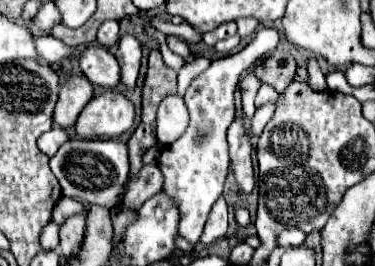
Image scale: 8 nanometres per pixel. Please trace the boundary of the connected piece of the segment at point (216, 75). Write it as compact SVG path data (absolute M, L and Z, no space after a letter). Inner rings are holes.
M261 28L243 50L227 58L213 60L211 66L189 84L183 96L185 106L189 110L189 126L179 140L161 150L159 168L165 176L163 192L179 202L181 210L179 236L189 240L191 244L199 242L209 210L215 204L215 200L223 194L225 178L229 174L229 150L225 134L235 118L233 92L237 88L239 76L253 64L257 64L267 52L273 52L277 44L279 44L279 32L275 28Z

